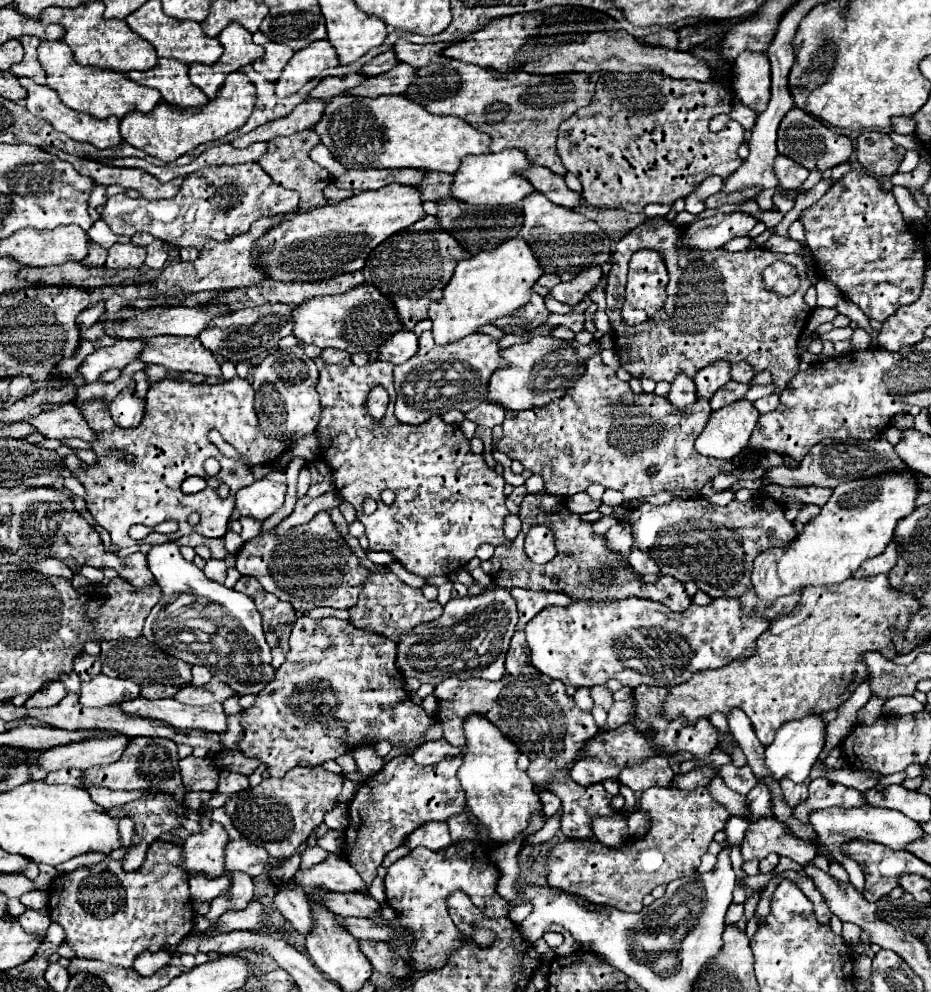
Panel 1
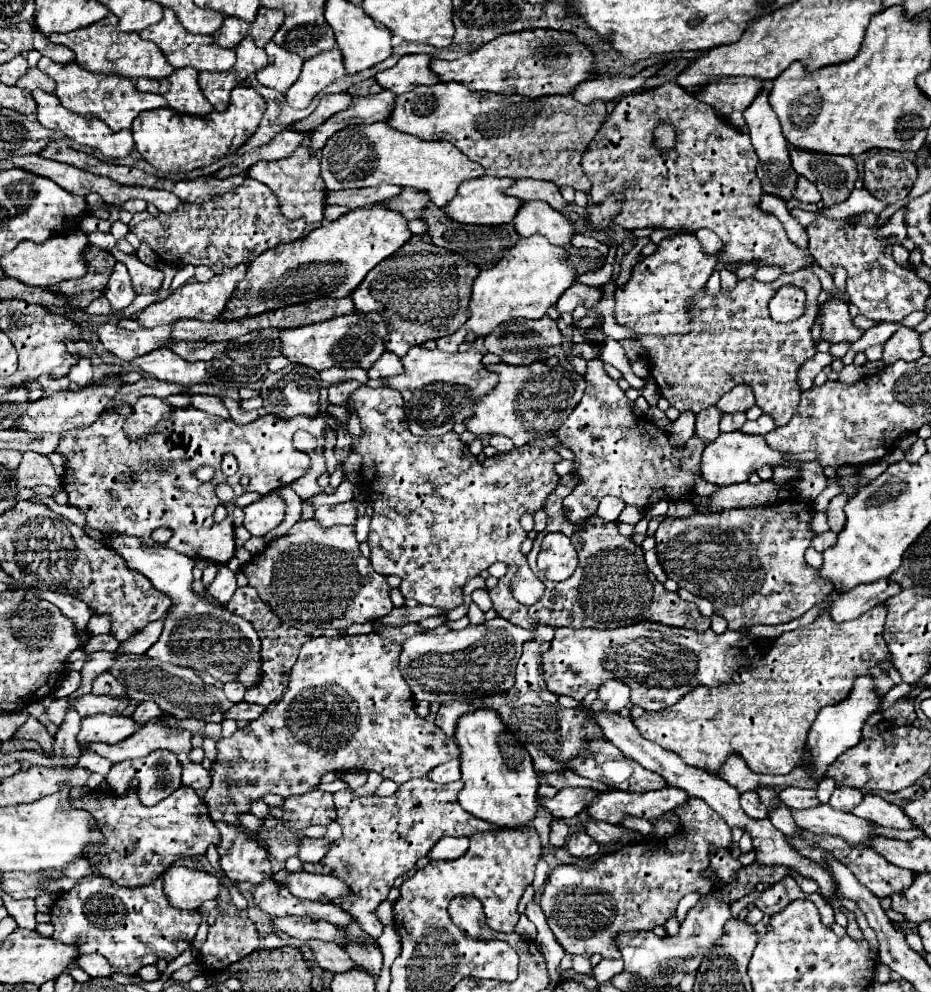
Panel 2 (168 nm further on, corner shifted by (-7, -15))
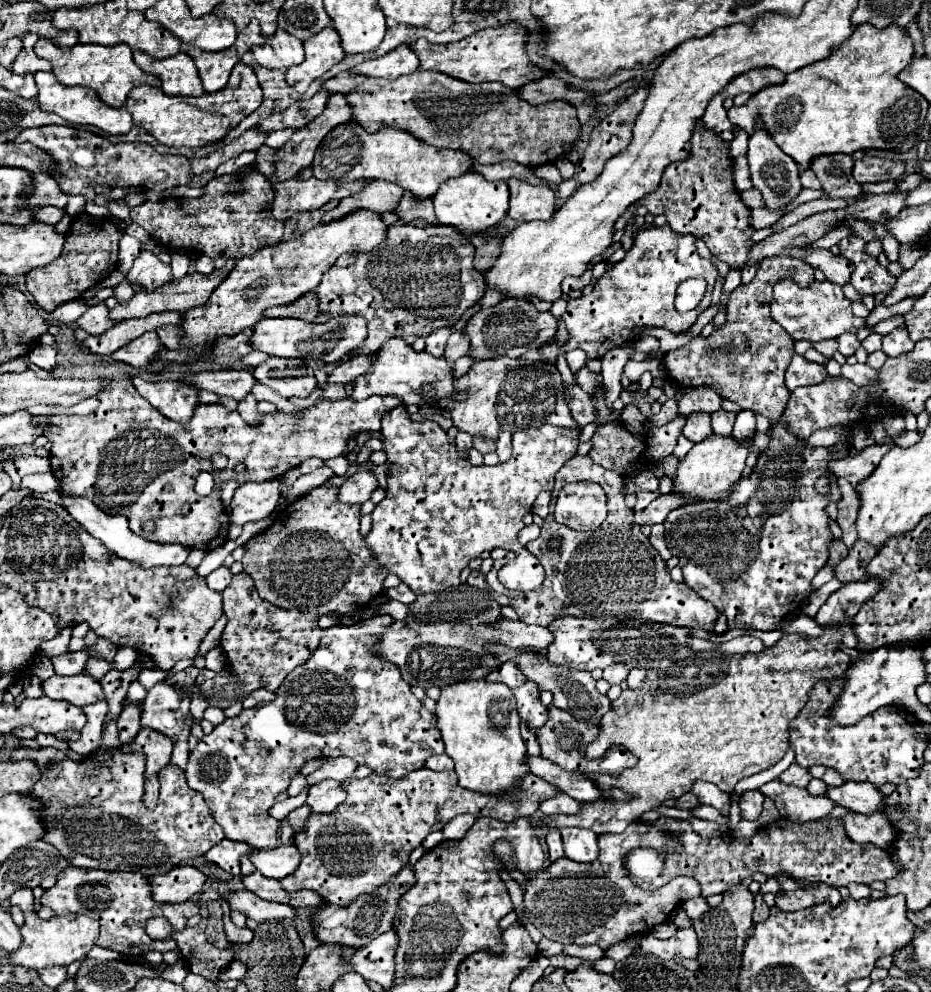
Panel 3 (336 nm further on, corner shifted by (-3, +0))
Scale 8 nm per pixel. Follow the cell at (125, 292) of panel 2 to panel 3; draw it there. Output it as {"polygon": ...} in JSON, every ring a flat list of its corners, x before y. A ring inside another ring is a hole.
{"polygon":[[75,299,65,302,57,307,51,314,51,319,47,319,47,325,55,325,58,323,75,322,87,310,87,305,82,299]]}

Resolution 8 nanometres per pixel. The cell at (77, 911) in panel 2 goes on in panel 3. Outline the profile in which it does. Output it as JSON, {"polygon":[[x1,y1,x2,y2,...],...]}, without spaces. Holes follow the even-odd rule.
{"polygon":[[67,866,59,876,57,884,41,896,41,904,49,906,57,916,67,914,87,914,95,918,101,926,97,944,109,950,115,950,123,956,143,956,149,950,175,950,177,942,169,936,165,940,153,940,145,932,145,924,149,918,165,916,175,932,185,928,185,920,199,912,199,904,193,900,185,900,179,904,159,904,151,900,151,882,147,876,139,872,107,872,107,870,85,870]]}

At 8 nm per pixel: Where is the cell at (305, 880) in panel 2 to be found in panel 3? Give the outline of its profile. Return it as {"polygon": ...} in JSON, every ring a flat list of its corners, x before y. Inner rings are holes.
{"polygon":[[293,844,291,846,277,846,277,848,271,848,271,850,253,852,251,862,255,864,255,868,263,876,283,880,285,876,295,872,295,868,301,862,301,854]]}

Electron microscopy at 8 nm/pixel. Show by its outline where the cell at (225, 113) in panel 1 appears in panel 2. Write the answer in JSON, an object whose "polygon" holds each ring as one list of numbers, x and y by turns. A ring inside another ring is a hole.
{"polygon":[[235,87,231,91,231,103,225,111,217,113,213,111,207,117,191,117,191,115,179,115,165,109,153,109,143,111,133,121,133,139,137,151,159,171,165,173,187,173,197,167,207,167,213,161,235,153,259,127,259,121,265,111,265,99,253,89,253,87]]}

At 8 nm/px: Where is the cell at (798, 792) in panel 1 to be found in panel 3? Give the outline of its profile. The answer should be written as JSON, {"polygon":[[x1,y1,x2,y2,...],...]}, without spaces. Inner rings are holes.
{"polygon":[[791,764,791,766,779,776,779,780,781,780,783,784,807,788,807,784,809,784,809,780,811,780,811,774,807,772,807,768,801,768,799,764]]}

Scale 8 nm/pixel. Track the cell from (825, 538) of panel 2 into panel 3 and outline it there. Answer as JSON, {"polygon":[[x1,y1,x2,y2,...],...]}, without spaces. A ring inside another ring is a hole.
{"polygon":[[831,538,831,544,829,544,829,564,835,566,845,556,847,556,847,546,839,538]]}

